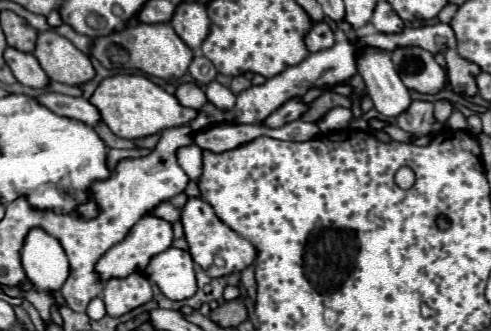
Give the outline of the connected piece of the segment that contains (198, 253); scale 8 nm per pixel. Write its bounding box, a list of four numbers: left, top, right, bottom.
[180,197,256,277]

